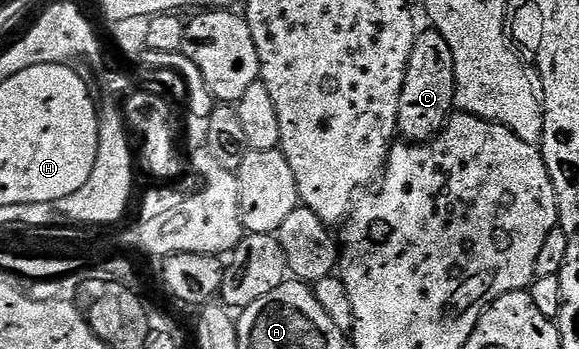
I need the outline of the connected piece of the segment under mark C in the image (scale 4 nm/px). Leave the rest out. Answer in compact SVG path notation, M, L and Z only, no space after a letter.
M436 30L428 31L418 31L415 42L411 46L411 58L407 62L403 90L399 94L397 130L409 142L424 142L433 139L445 128L449 117L455 112L457 79L451 46L447 46L447 38L443 38L443 34L439 34Z

